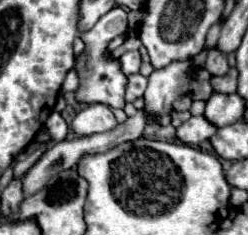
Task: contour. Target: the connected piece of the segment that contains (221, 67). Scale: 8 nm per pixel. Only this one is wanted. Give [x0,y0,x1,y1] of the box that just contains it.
[207,47,229,75]

